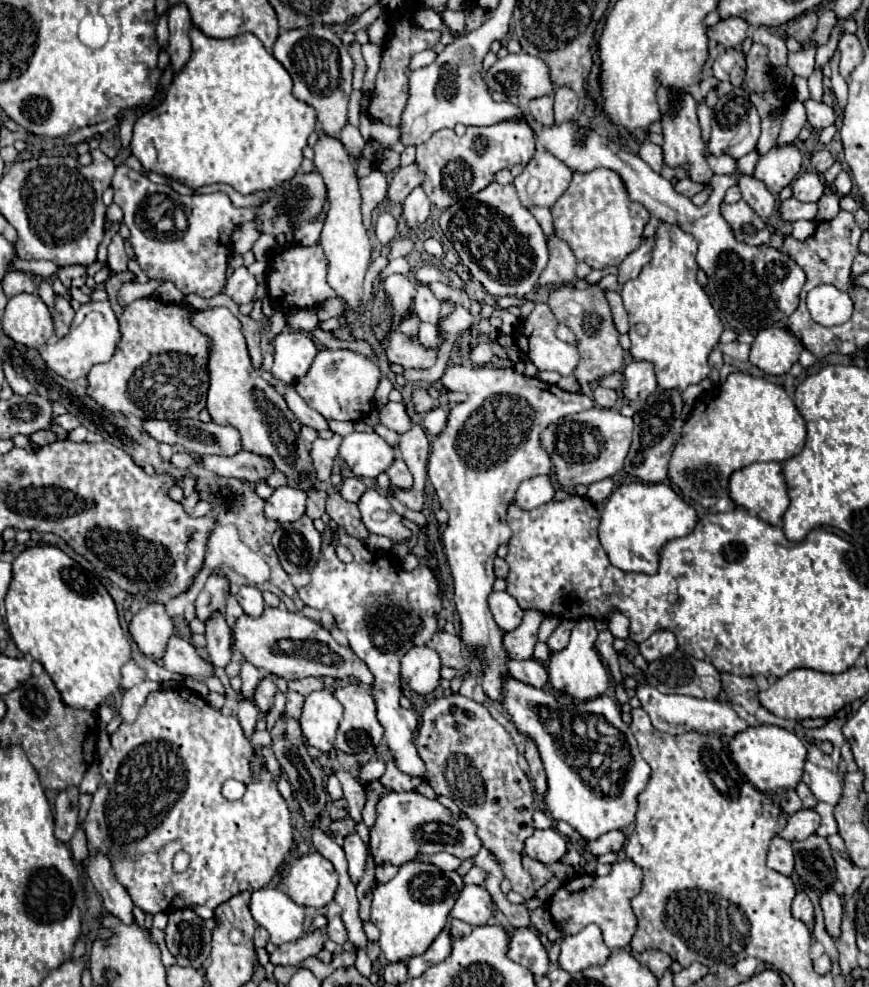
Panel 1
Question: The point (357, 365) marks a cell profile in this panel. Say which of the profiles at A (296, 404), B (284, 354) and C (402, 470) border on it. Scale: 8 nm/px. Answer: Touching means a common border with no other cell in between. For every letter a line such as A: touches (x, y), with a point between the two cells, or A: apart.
A: touches (307, 403)
B: touches (308, 369)
C: apart

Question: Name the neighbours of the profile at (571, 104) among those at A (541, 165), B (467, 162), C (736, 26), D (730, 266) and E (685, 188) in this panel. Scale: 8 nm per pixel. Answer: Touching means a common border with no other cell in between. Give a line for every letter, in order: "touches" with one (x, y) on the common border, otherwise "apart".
A: apart
B: apart
C: apart
D: touches (564, 122)
E: apart

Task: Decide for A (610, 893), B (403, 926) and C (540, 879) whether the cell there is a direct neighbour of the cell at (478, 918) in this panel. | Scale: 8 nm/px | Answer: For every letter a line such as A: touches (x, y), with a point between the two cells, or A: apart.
A: apart
B: touches (455, 902)
C: apart

